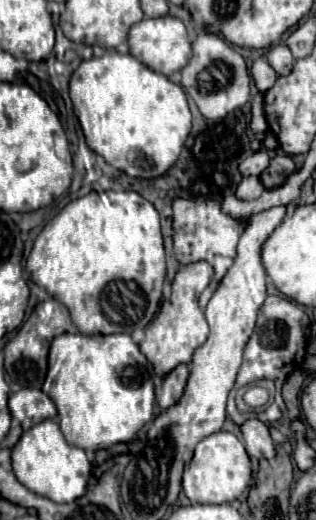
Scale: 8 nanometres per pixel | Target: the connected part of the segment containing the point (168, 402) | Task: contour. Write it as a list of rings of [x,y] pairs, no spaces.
[[[186,364],[176,366],[172,372],[168,372],[162,378],[160,388],[156,390],[156,400],[162,408],[172,406],[182,396],[184,386],[186,386],[186,378],[188,378],[188,366]]]

